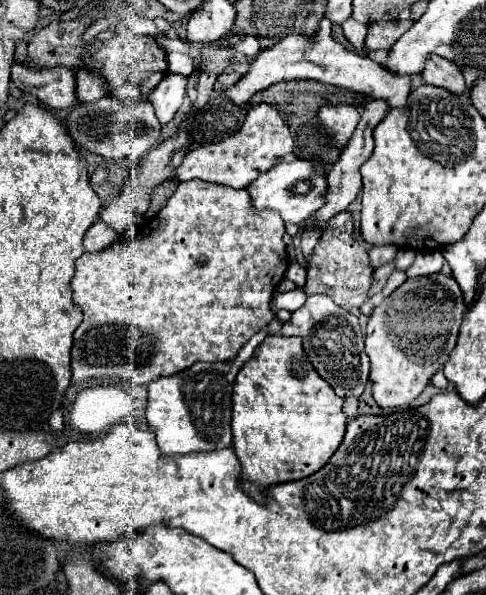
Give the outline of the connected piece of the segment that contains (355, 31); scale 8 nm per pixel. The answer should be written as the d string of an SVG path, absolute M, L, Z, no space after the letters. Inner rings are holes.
M353 17L347 19L342 25L343 33L353 47L365 47L365 35L367 27L363 23L357 23Z

